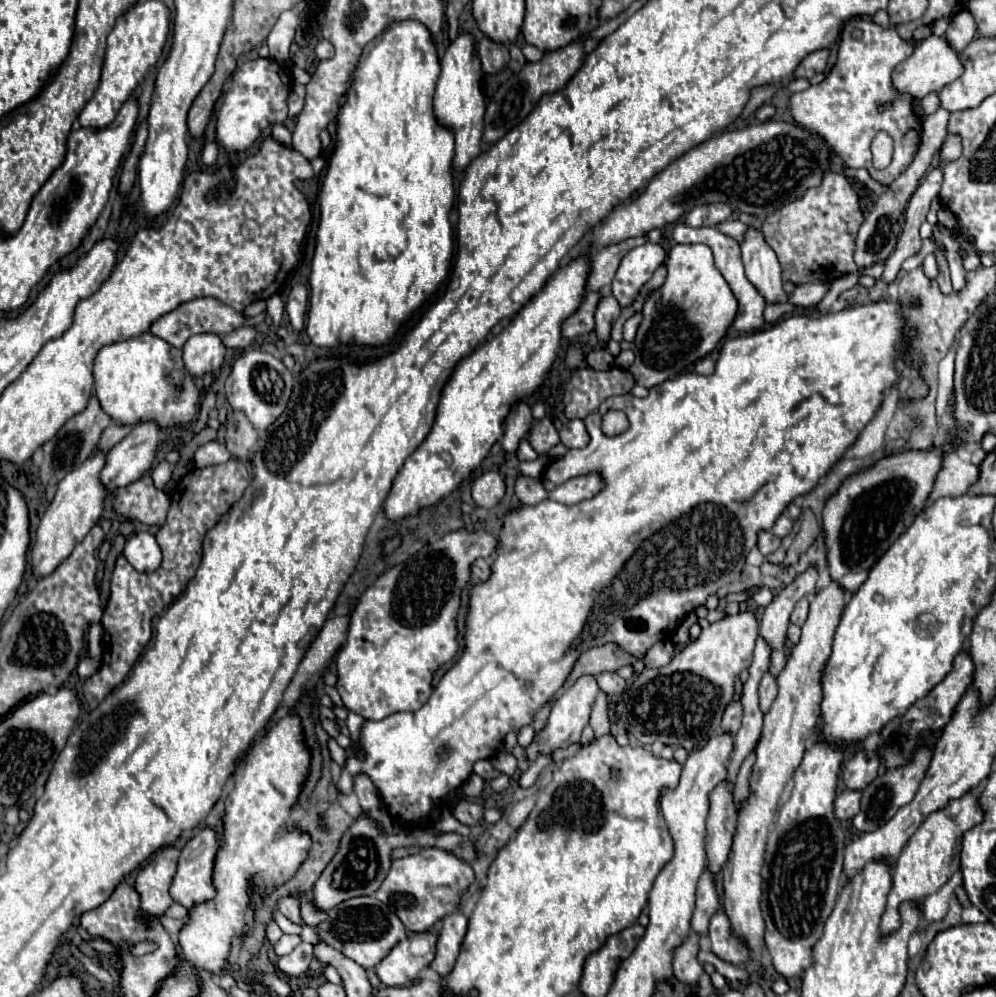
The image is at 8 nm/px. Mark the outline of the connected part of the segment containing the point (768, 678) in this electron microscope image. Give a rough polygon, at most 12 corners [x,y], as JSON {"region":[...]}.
{"region":[[764,674],[758,694],[760,710],[766,714],[770,710],[778,686],[776,678]]}

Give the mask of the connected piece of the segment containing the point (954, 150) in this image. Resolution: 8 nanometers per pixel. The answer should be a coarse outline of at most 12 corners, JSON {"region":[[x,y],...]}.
{"region":[[948,136],[940,150],[944,162],[958,158],[958,138]]}

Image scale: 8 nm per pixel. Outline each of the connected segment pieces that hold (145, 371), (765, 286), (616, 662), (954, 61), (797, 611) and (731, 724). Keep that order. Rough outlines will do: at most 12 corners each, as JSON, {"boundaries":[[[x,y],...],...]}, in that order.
{"boundaries":[[[150,332],[94,362],[102,410],[164,430],[196,418],[204,388]],[[762,232],[740,248],[746,278],[766,304],[786,304],[782,268]],[[606,644],[584,652],[570,682],[582,674],[598,676],[634,664],[630,652],[618,644]],[[930,36],[892,72],[900,94],[924,98],[962,74],[946,38]],[[802,598],[794,606],[790,622],[802,626],[808,614],[808,598]],[[732,702],[722,718],[722,730],[736,734],[742,720],[742,704]]]}

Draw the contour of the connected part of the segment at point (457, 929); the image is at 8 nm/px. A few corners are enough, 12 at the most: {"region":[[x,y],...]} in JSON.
{"region":[[462,912],[442,918],[436,958],[430,968],[442,978],[454,968],[468,918]]}

